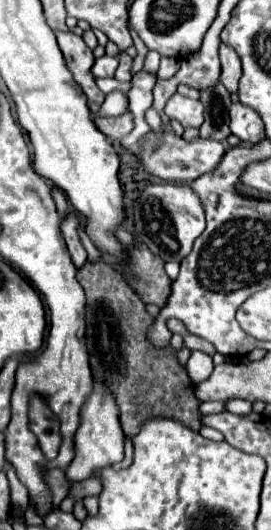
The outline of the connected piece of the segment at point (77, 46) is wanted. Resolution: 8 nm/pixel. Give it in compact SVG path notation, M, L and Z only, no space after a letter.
M71 31L69 33L57 33L57 41L59 41L59 47L61 47L63 57L67 61L67 67L73 73L73 79L79 83L79 87L83 89L87 99L97 103L97 105L103 105L105 95L95 85L95 77L91 73L91 67L95 63L93 51L85 45L85 41L81 37L77 37Z

